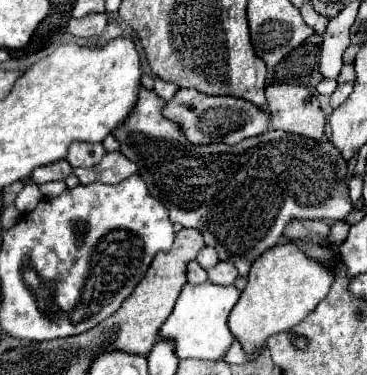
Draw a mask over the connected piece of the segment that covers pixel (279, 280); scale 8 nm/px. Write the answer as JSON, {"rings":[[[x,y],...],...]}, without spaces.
{"rings":[[[301,240],[277,244],[253,262],[249,282],[229,316],[229,328],[243,344],[245,352],[253,352],[255,348],[263,346],[269,336],[299,324],[327,296],[337,272],[337,264],[329,266],[313,260],[303,252],[301,244]]]}

